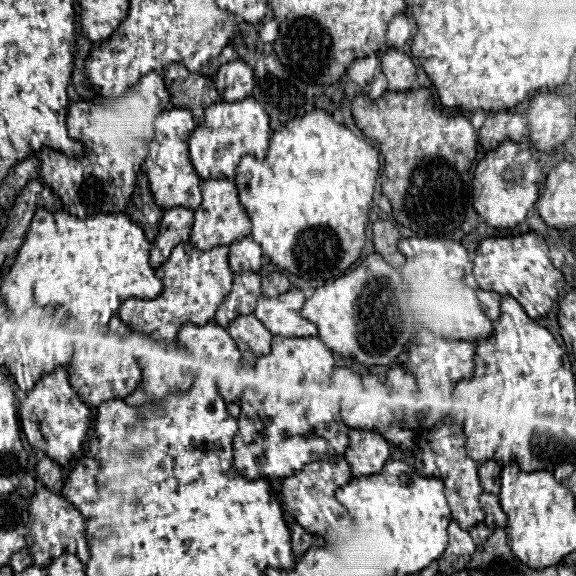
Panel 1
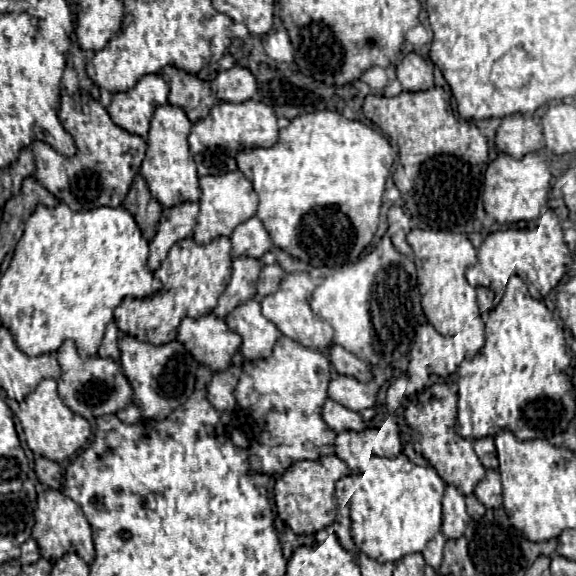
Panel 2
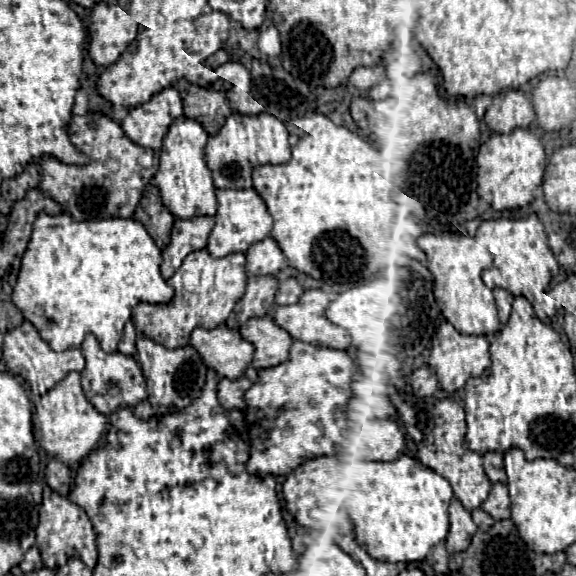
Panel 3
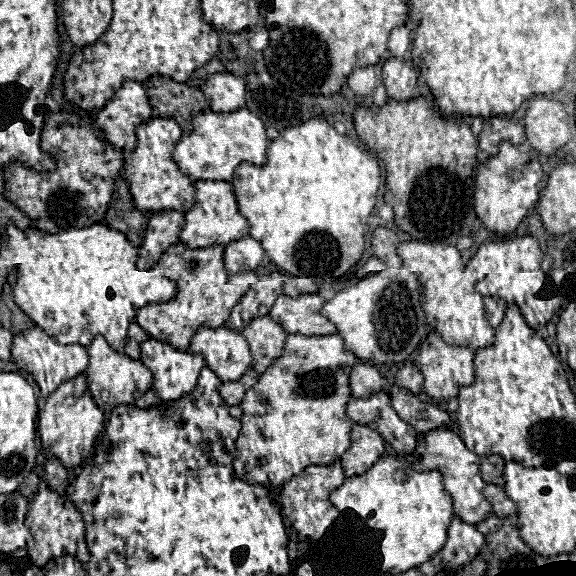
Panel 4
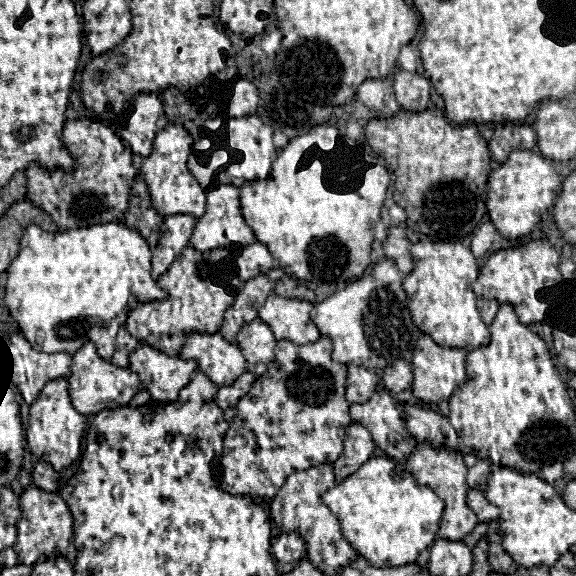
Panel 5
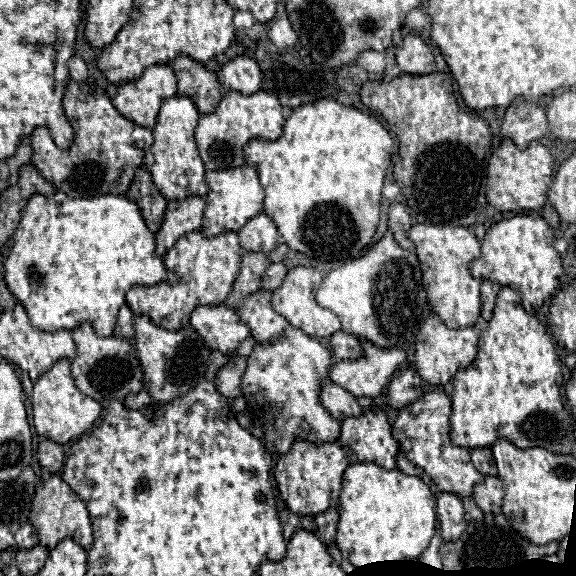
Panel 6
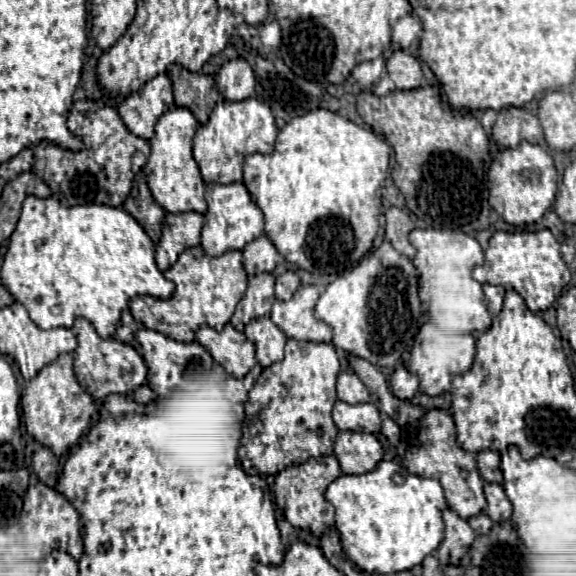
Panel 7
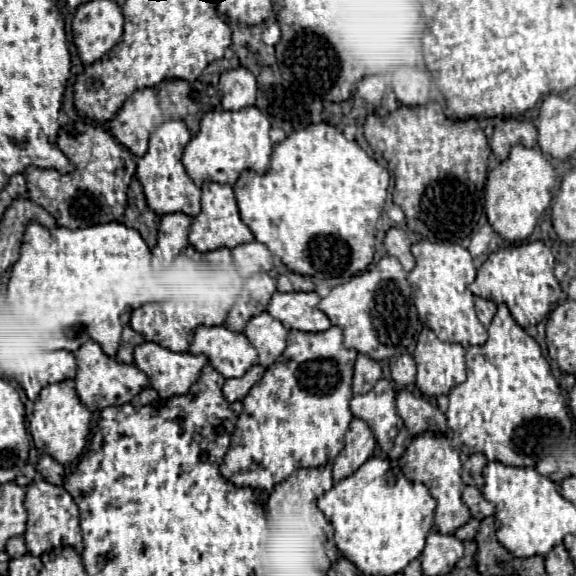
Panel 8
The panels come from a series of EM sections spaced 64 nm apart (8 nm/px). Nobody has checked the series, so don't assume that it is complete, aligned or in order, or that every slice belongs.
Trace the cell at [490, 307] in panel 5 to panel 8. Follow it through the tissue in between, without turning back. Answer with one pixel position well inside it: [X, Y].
[486, 309]

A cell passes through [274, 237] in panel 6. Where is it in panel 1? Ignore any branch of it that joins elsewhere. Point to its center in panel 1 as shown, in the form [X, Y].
[244, 255]

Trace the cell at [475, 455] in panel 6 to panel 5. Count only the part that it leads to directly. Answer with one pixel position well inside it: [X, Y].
[477, 476]

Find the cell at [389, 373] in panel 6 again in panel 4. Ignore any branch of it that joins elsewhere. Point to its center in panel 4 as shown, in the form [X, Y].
[365, 381]

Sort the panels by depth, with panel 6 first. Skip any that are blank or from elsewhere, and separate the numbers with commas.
6, 2, 3, 7, 1, 4, 8, 5

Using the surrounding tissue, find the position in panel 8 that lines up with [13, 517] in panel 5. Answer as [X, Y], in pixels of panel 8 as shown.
[19, 510]

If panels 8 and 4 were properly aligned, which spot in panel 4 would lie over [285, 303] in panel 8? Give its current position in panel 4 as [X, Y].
[287, 308]

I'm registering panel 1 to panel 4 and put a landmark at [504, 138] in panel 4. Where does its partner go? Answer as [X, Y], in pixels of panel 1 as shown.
[503, 137]

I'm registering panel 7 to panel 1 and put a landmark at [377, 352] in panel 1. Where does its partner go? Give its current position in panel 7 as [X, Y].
[382, 354]

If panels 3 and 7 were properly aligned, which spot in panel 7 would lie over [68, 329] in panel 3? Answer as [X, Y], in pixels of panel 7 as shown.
[57, 307]

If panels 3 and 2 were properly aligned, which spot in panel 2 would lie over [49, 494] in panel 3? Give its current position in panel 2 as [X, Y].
[41, 491]

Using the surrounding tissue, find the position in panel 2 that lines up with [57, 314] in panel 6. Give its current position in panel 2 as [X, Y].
[42, 333]

